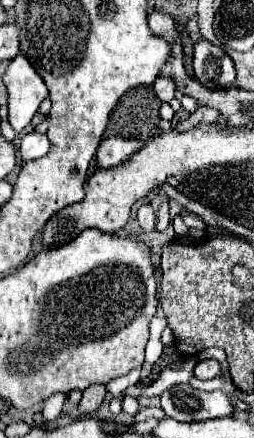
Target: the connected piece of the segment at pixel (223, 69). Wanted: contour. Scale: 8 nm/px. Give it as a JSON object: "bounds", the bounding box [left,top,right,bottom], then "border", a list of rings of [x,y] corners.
{"bounds":[193,40,235,88],"border":[[[199,40],[193,52],[193,68],[195,78],[205,88],[221,88],[229,86],[235,80],[235,66],[233,60],[217,46],[207,40]]]}

